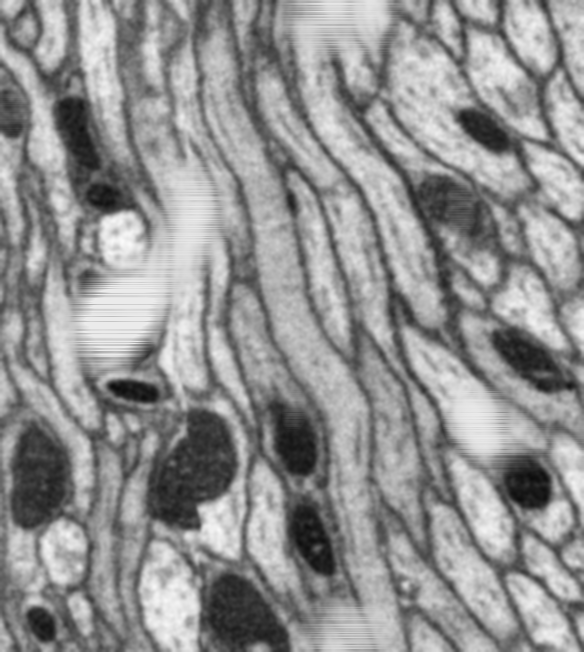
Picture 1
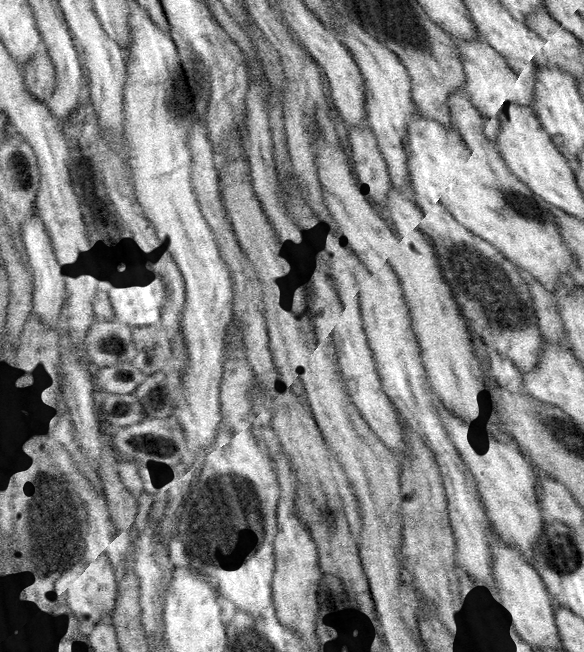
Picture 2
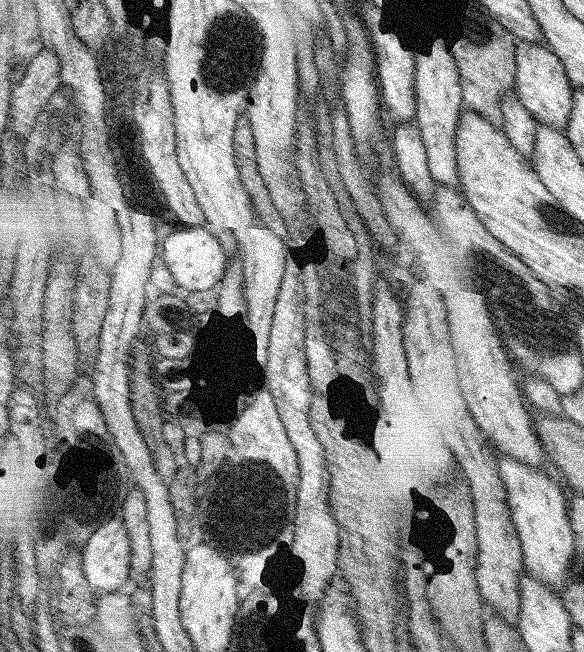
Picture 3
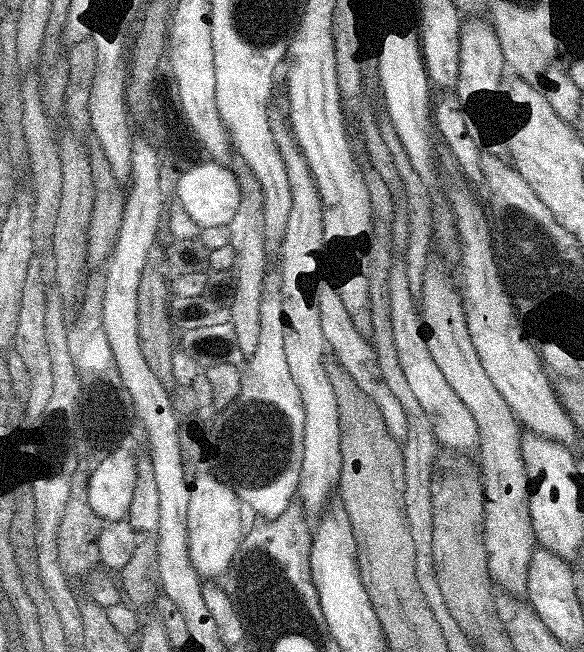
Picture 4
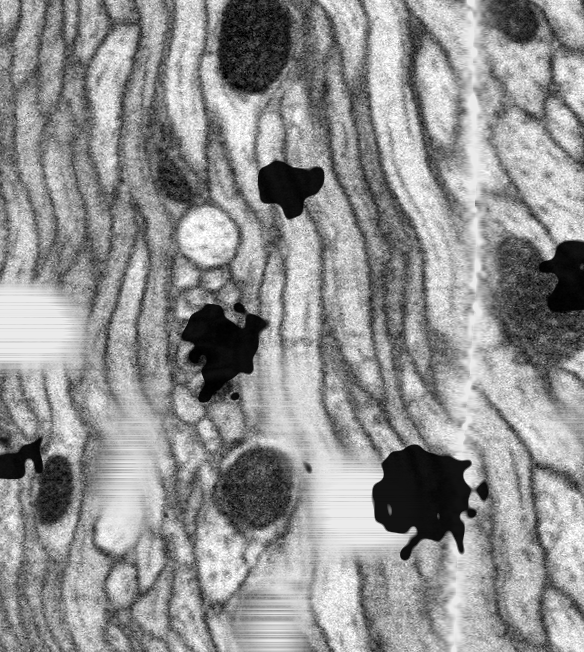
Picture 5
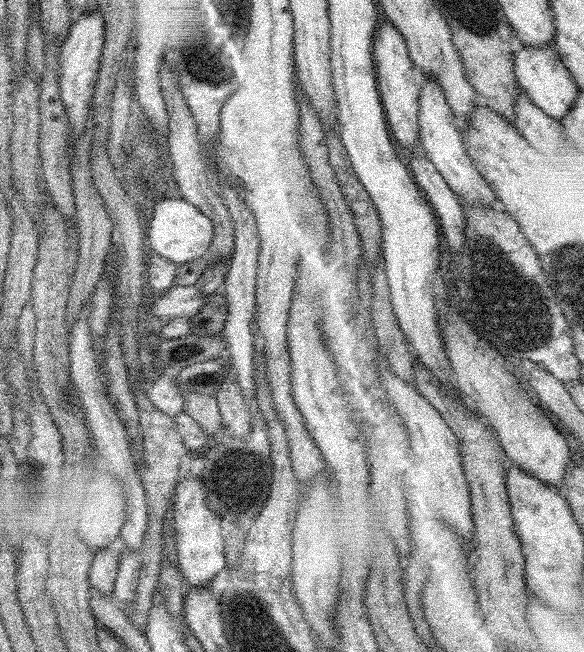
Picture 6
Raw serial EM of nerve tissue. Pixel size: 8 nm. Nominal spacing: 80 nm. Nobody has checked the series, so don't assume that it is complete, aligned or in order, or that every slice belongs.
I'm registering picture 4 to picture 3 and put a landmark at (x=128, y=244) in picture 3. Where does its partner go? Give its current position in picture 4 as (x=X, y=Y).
(x=139, y=181)

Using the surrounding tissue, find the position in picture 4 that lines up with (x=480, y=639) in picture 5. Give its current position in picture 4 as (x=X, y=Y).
(x=475, y=619)

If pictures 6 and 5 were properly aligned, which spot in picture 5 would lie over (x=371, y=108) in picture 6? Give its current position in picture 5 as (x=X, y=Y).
(x=411, y=134)

